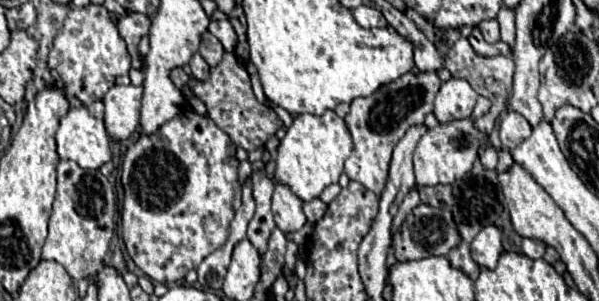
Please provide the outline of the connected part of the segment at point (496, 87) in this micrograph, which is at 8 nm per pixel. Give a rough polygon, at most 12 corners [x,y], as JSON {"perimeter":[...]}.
{"perimeter":[[466,38],[444,64],[454,78],[492,102],[474,120],[490,134],[508,106],[514,62],[508,56],[478,56]]}

